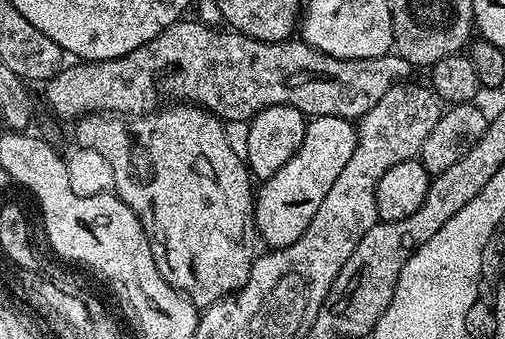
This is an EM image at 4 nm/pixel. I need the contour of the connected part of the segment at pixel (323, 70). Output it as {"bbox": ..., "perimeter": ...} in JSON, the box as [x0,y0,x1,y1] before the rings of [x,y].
{"bbox":[43,21,406,120],"perimeter":[[[188,21],[170,24],[158,32],[154,40],[121,58],[105,62],[80,60],[65,65],[43,87],[49,108],[58,117],[71,120],[89,112],[111,112],[120,116],[132,105],[150,105],[152,81],[169,74],[173,84],[190,97],[187,99],[224,120],[237,116],[248,120],[263,106],[274,104],[293,106],[312,118],[338,116],[358,120],[405,75],[406,64],[398,56],[362,60],[335,58],[303,40],[263,42],[245,34],[223,34],[200,22]]]}

